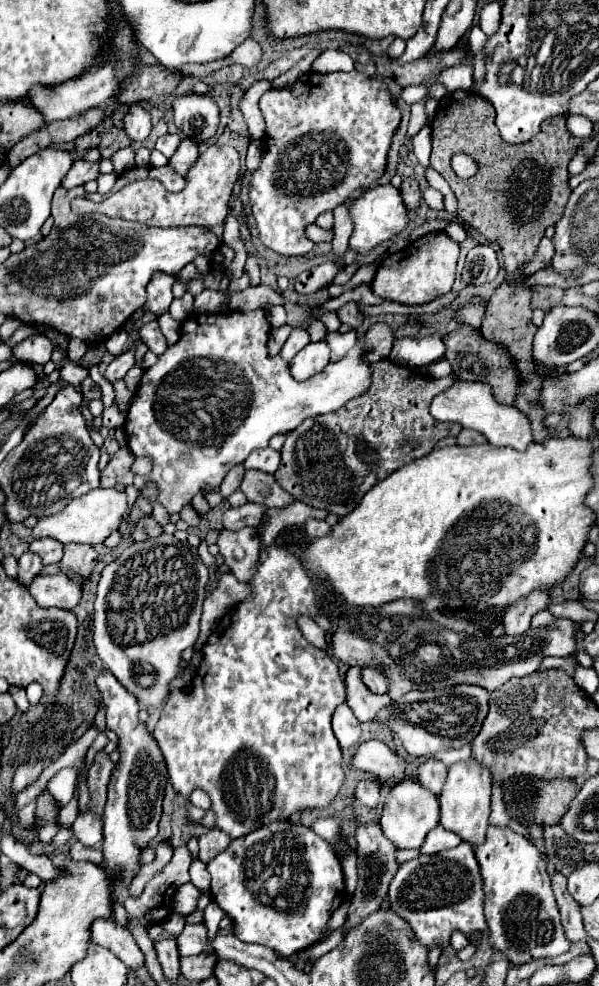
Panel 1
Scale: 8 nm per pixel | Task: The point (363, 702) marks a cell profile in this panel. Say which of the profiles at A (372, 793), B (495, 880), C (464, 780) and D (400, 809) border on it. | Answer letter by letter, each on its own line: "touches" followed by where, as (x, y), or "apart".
A: apart
B: apart
C: apart
D: apart

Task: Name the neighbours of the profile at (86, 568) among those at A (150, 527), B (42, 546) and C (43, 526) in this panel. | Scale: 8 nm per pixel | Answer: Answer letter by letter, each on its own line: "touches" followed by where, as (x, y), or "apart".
A: apart
B: touches (62, 554)
C: touches (79, 543)

